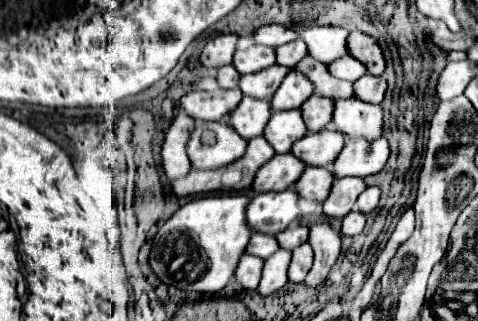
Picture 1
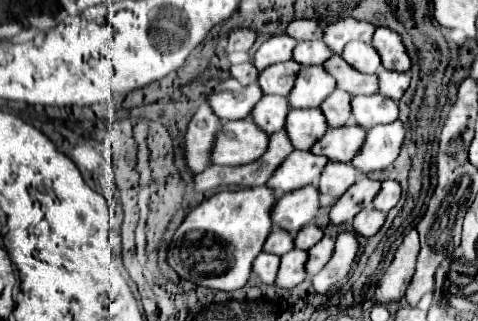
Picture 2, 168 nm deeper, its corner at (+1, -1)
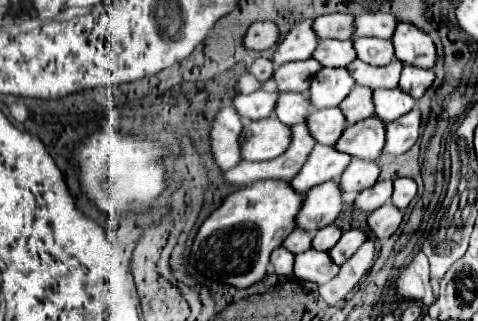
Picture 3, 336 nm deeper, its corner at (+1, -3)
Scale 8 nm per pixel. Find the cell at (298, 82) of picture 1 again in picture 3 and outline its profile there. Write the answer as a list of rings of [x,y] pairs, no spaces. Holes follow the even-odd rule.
[[[322,68],[310,86],[310,100],[314,108],[338,106],[354,88],[354,78],[346,68]]]

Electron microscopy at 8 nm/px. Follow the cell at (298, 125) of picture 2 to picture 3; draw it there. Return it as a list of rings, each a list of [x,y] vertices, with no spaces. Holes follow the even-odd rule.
[[[340,108],[314,110],[308,118],[308,128],[320,144],[336,144],[338,136],[346,128],[346,118],[342,116]]]

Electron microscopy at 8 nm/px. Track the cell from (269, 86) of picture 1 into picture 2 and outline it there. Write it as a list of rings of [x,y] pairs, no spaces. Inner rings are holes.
[[[292,60],[274,64],[274,66],[266,68],[266,70],[262,70],[260,76],[258,76],[258,86],[260,86],[262,94],[288,96],[288,92],[294,86],[298,70],[300,70],[300,64],[296,64]]]

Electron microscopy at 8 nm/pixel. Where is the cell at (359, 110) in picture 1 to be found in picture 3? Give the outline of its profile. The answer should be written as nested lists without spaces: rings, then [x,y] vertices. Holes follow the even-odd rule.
[[[378,88],[374,92],[374,102],[376,116],[380,116],[384,122],[392,122],[416,106],[416,100],[400,88]]]

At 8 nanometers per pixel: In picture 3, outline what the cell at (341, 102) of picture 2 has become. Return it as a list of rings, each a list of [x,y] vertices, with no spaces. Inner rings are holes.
[[[356,86],[348,96],[346,100],[340,104],[348,124],[354,124],[358,120],[364,120],[364,118],[370,118],[374,114],[374,100],[372,100],[372,94],[374,90],[366,88],[366,86]]]

